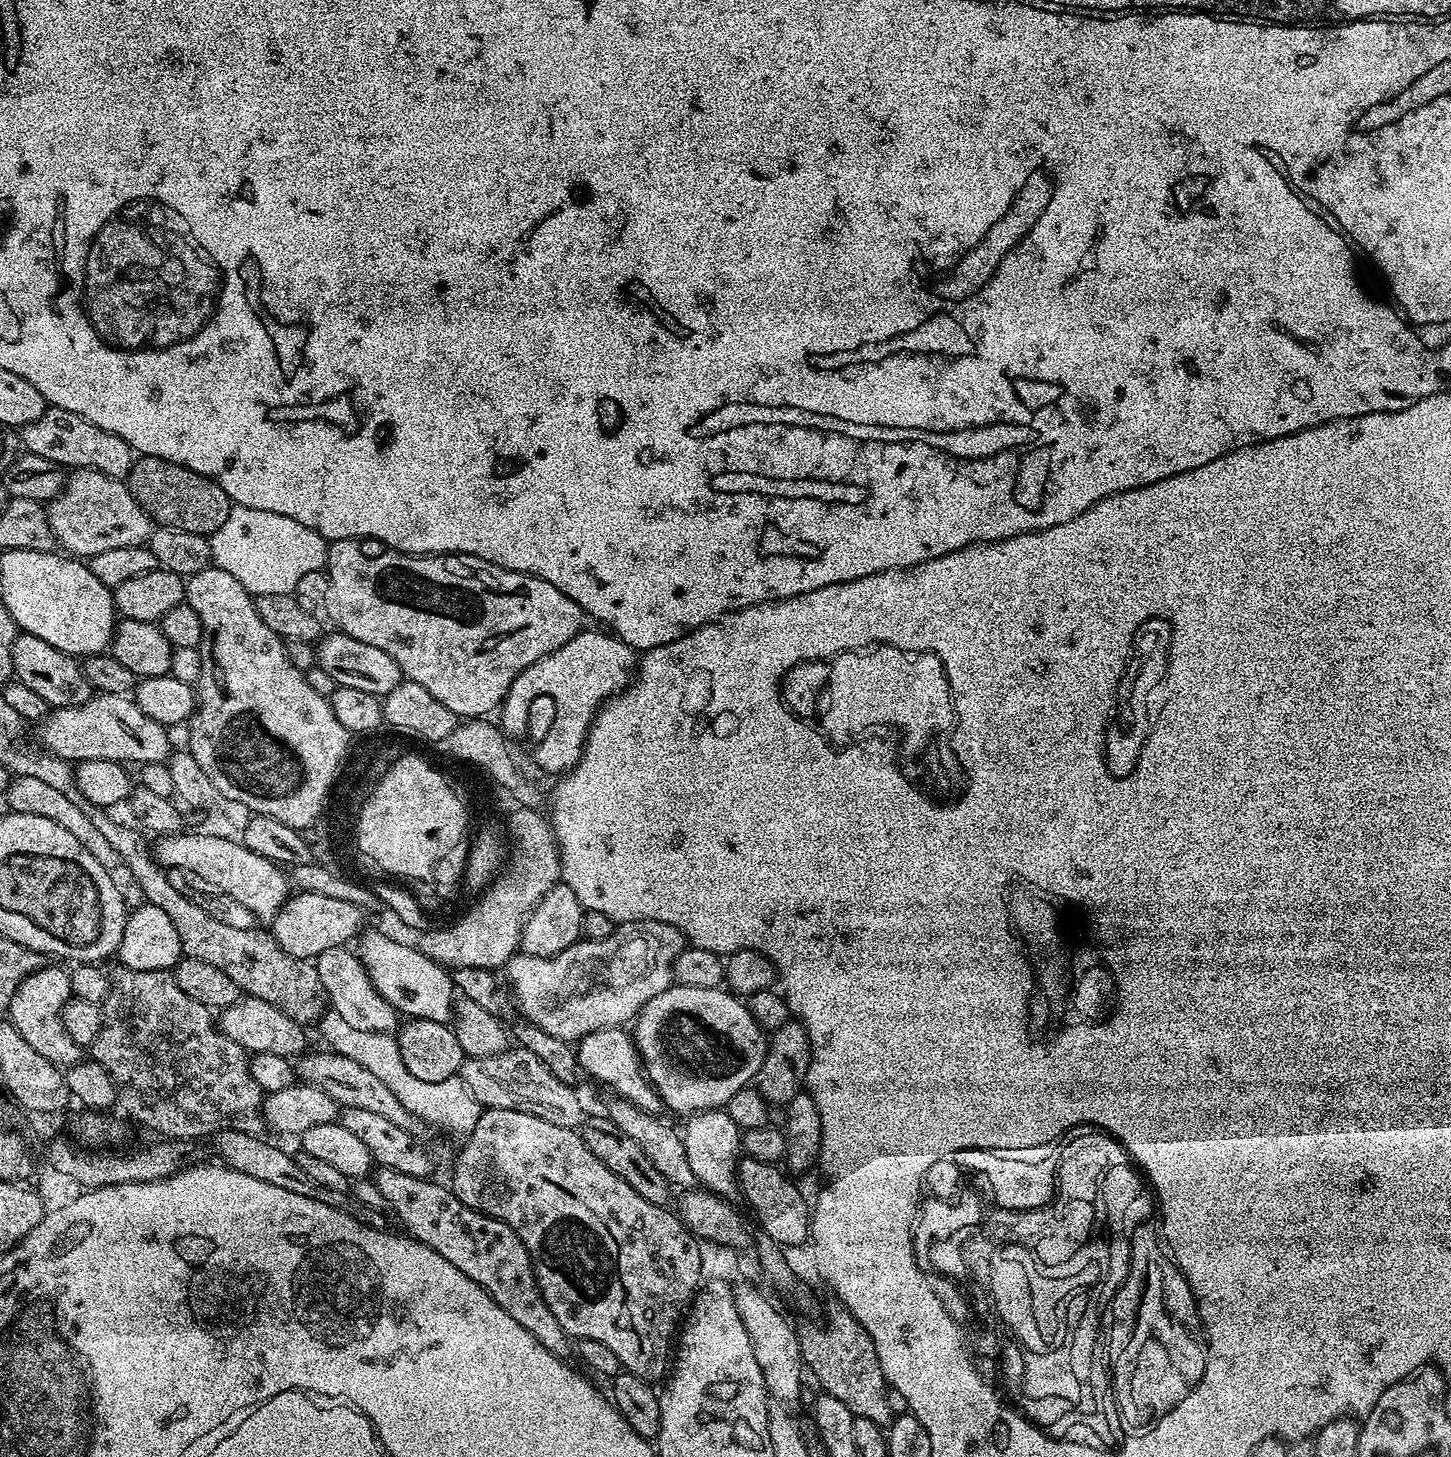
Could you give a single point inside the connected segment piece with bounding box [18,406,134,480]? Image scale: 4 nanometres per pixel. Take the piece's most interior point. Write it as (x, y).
(67, 439)

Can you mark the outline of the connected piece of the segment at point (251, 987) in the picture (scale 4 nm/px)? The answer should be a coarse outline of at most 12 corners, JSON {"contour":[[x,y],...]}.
{"contour":[[103,825],[181,953],[305,1026],[326,1011],[311,959],[211,916],[172,885],[145,833]]}

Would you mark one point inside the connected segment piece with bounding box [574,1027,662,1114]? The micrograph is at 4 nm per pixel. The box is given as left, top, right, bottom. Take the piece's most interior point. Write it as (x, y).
(609, 1055)

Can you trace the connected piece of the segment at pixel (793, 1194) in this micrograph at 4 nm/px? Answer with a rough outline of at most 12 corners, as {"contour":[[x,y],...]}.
{"contour":[[741,1159],[738,1184],[763,1235],[807,1245],[810,1200],[775,1164]]}

